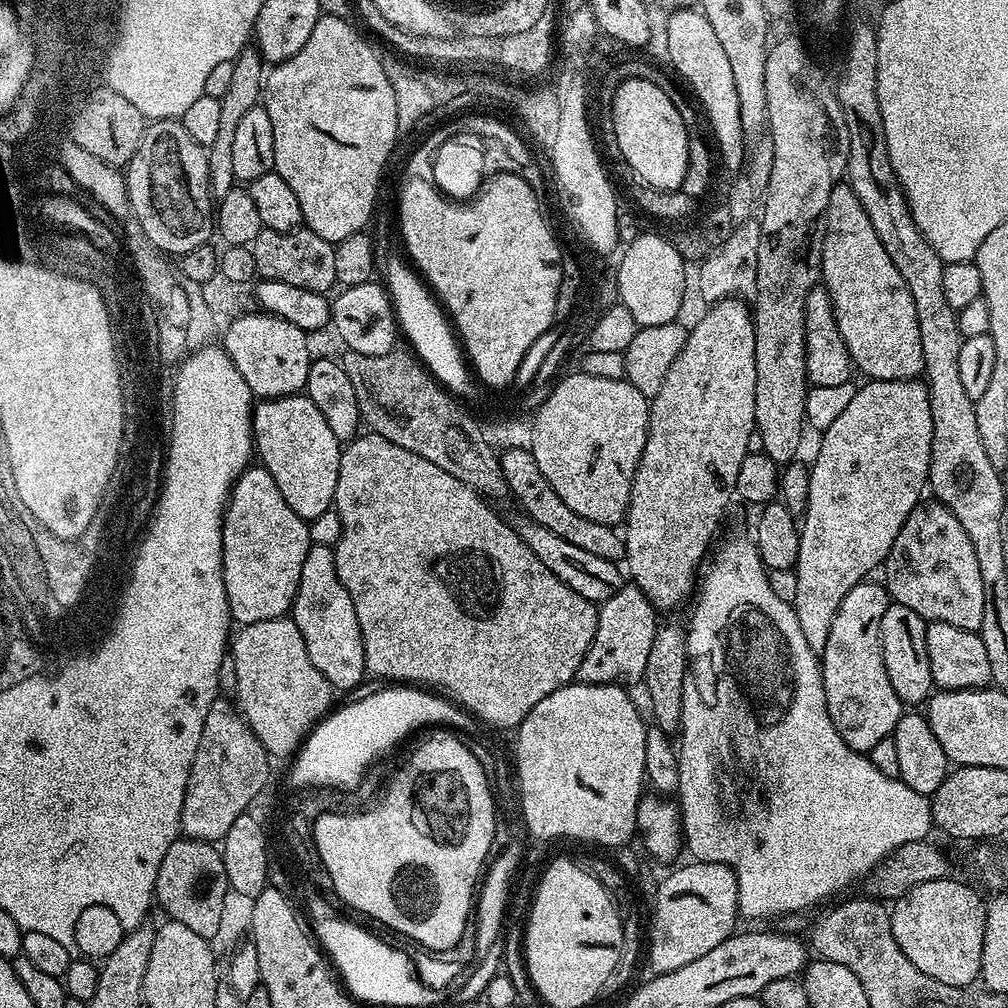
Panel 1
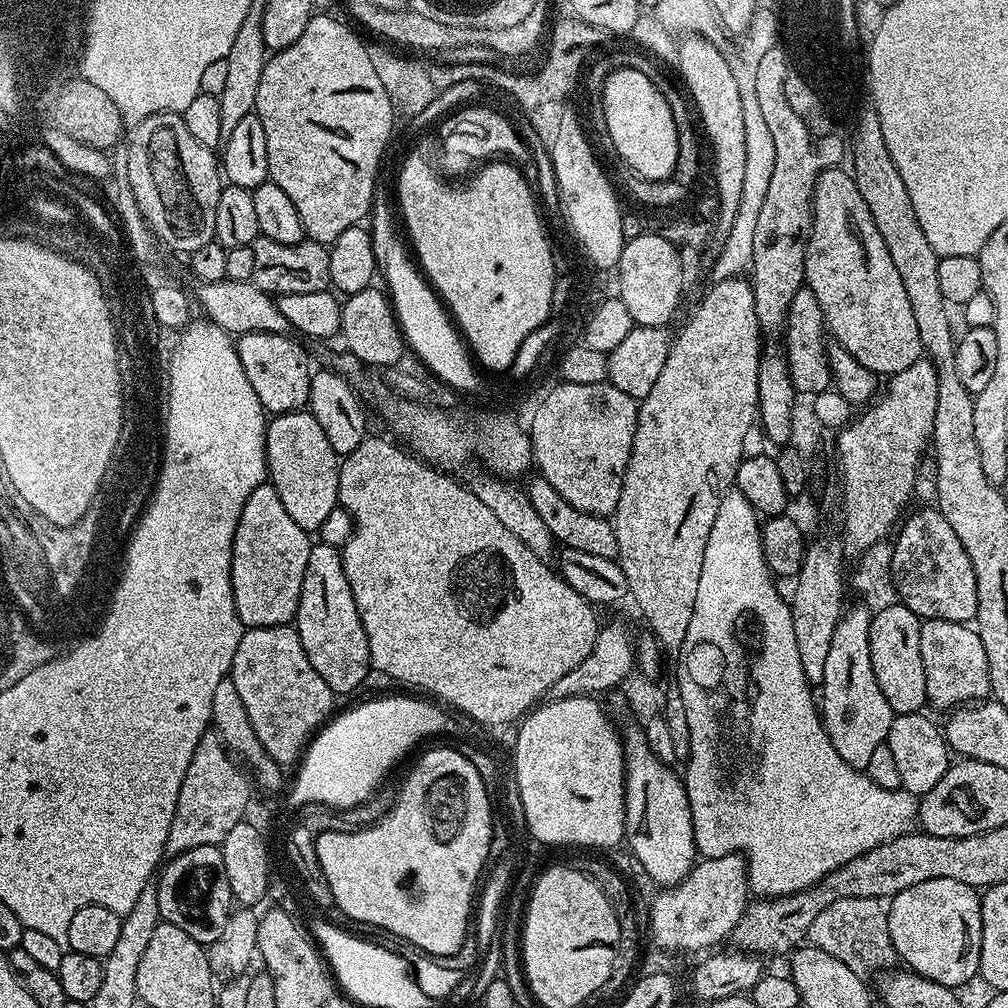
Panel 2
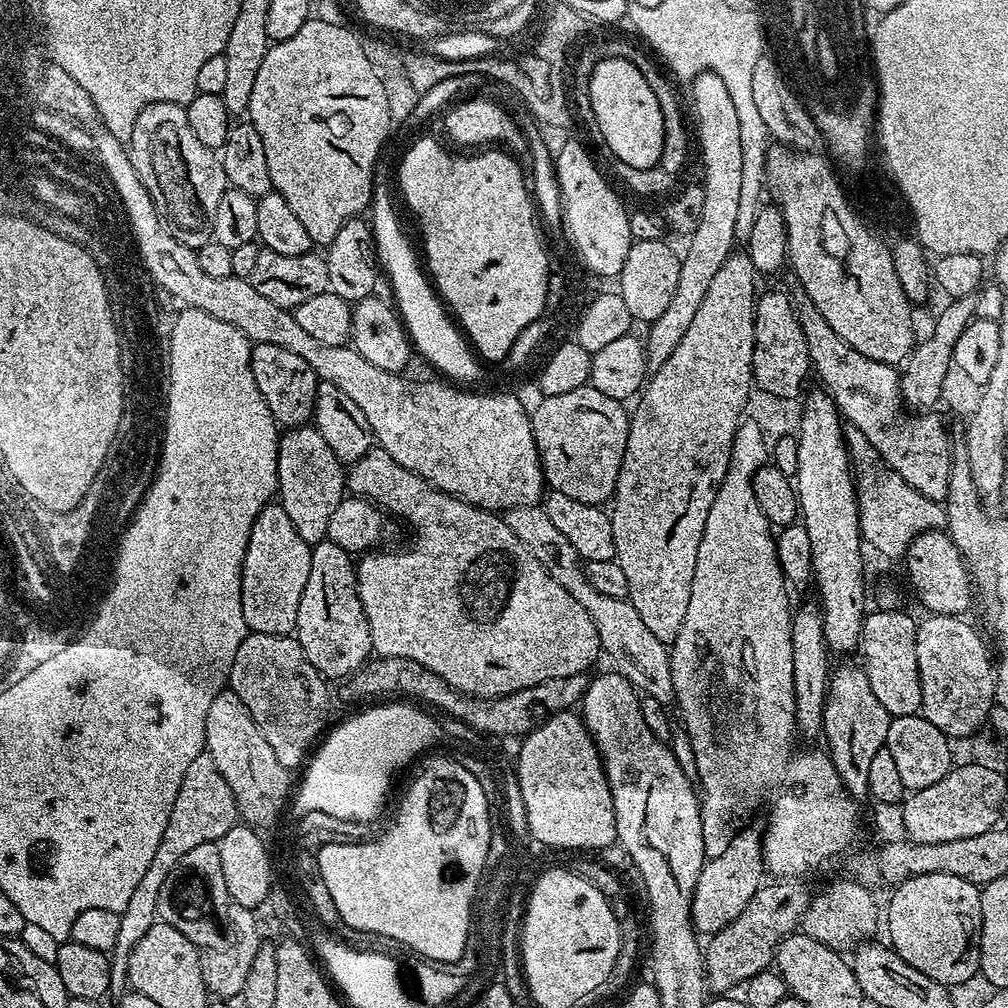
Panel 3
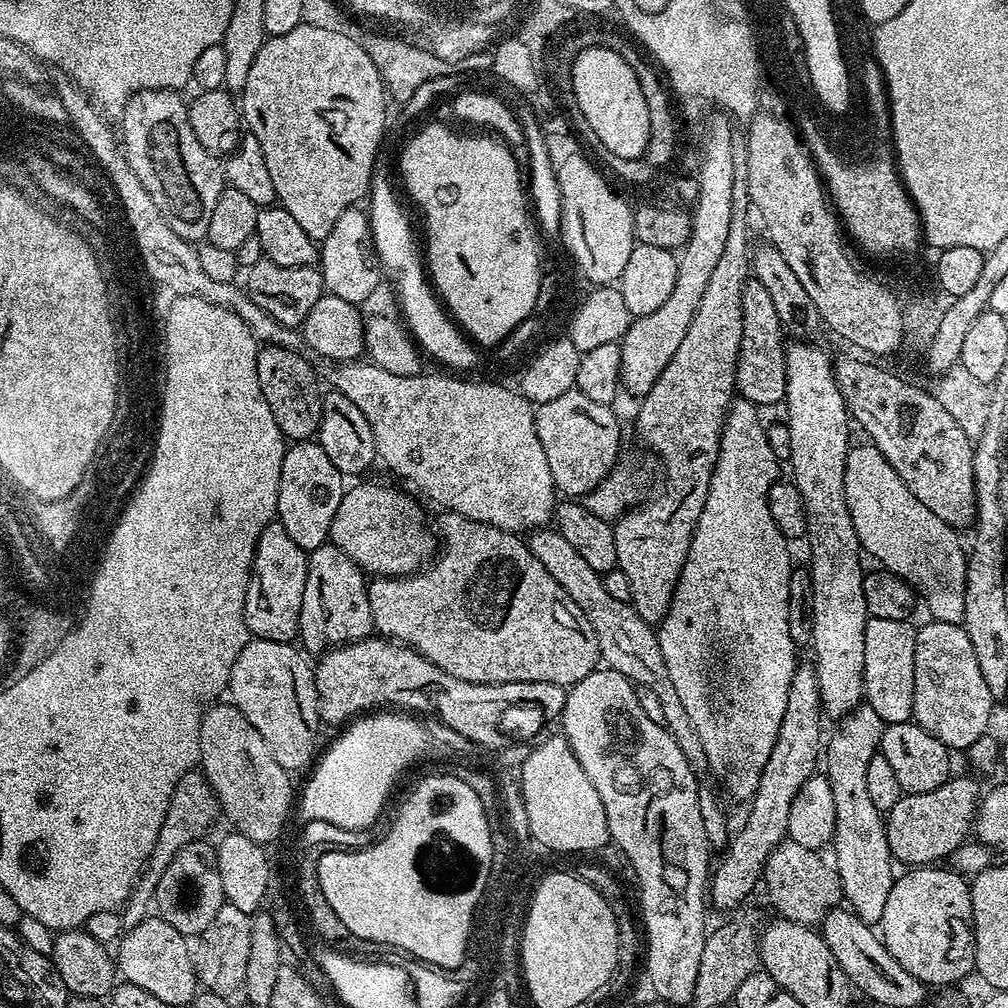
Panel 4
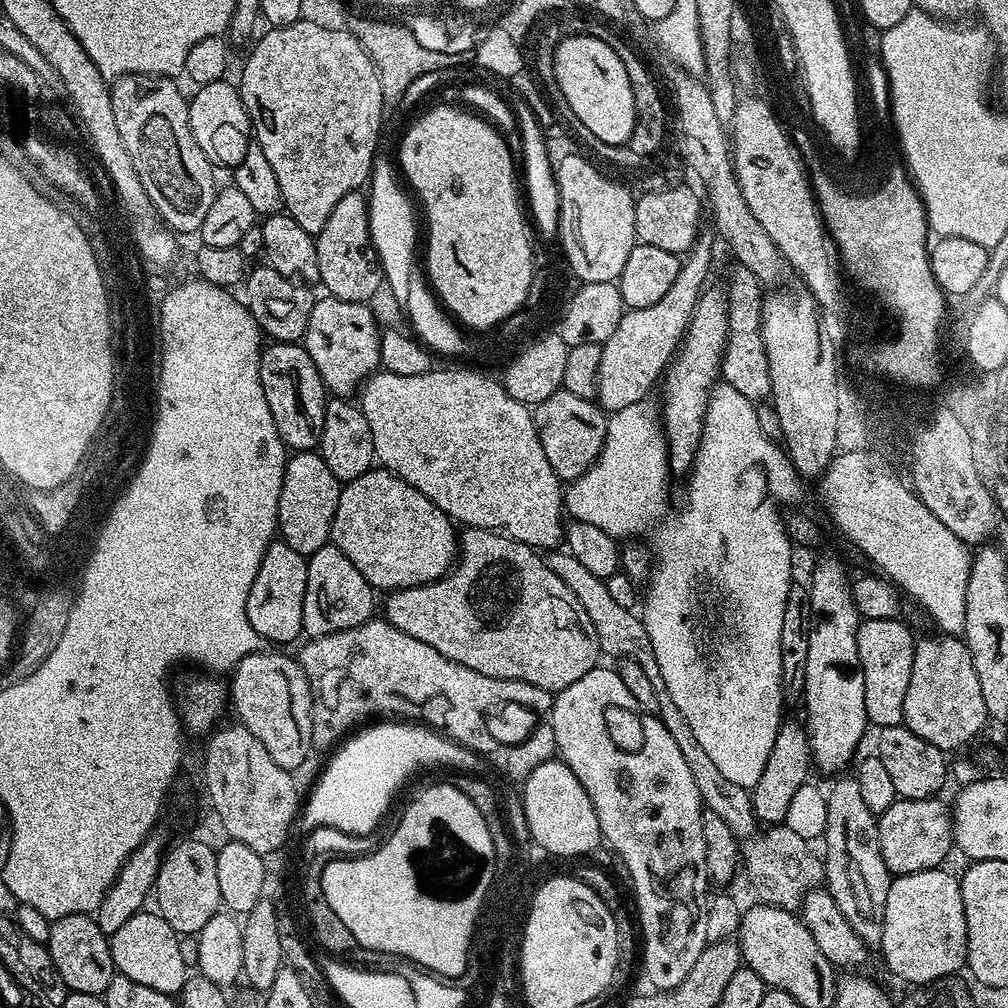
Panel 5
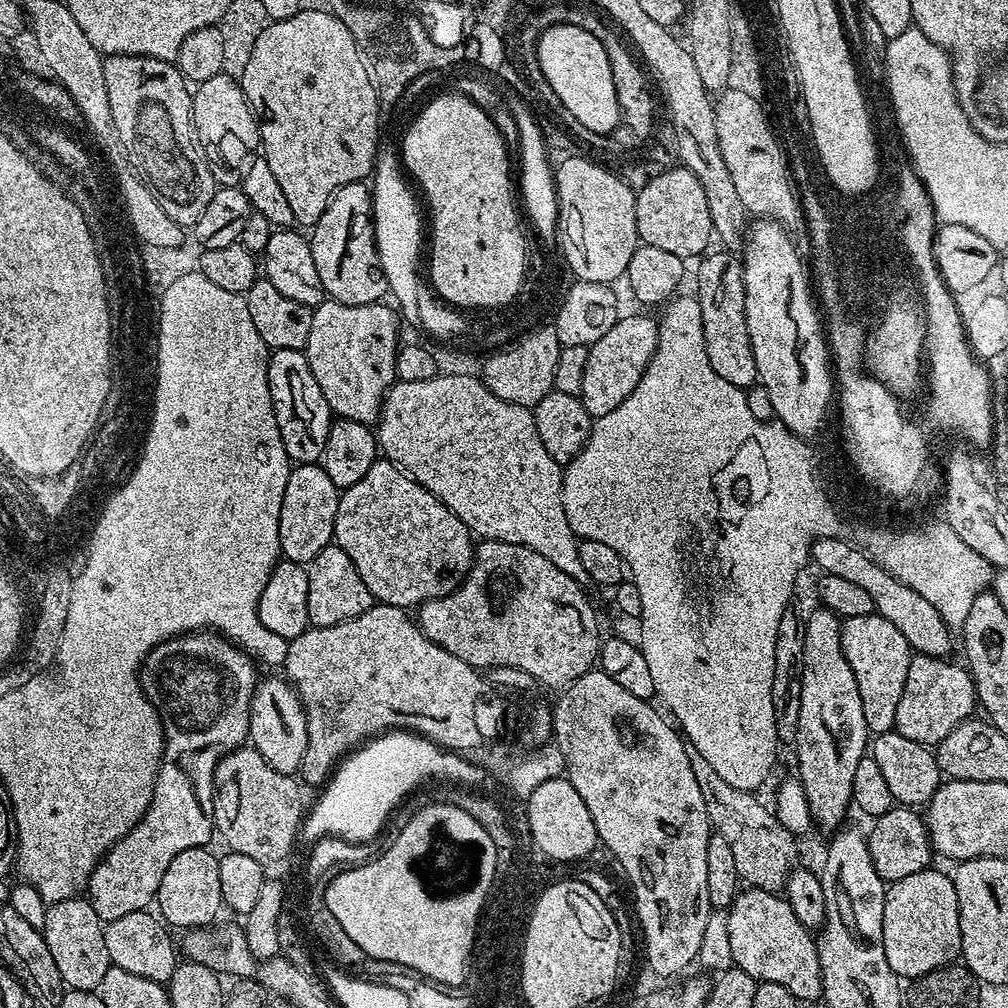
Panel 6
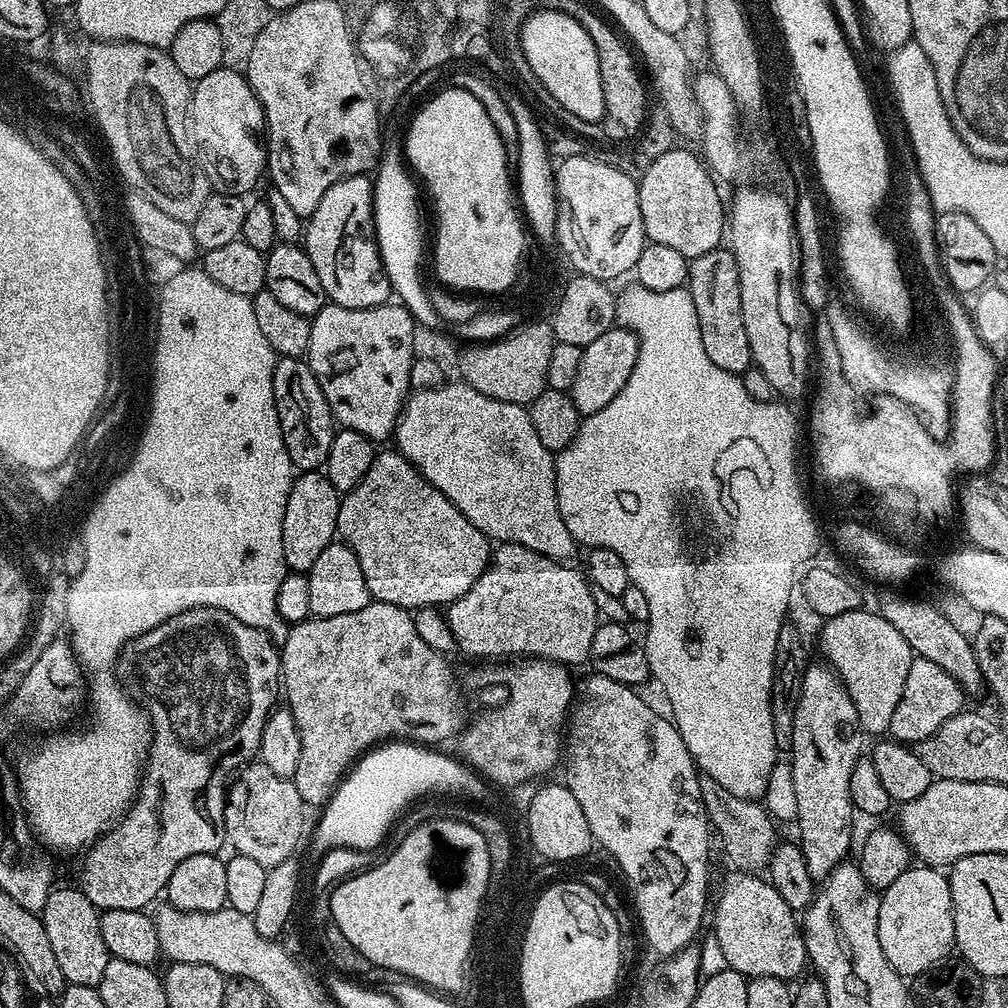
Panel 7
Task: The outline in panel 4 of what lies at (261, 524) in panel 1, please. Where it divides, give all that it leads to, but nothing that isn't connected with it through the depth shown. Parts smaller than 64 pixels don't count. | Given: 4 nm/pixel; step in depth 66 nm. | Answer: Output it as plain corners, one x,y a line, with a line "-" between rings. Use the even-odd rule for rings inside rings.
279,522
267,524
256,543
256,553
252,556
252,574
248,577
248,589
244,595
244,621
255,639
283,644
297,639
307,573
308,553
290,539
290,534
286,534

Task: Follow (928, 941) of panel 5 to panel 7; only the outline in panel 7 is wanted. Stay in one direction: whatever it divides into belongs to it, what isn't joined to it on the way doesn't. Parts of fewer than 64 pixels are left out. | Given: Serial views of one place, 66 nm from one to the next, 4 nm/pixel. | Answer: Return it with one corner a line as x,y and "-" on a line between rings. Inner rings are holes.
909,866
902,874
898,874
898,878
894,878
894,882
890,882
888,888
880,892
878,942
882,942
882,954
886,954
886,962
890,962
890,966
894,966
894,970
905,978
914,978
920,972
947,961
956,943
948,876
940,872
943,871
936,866

